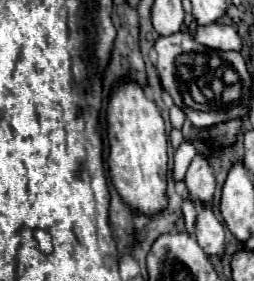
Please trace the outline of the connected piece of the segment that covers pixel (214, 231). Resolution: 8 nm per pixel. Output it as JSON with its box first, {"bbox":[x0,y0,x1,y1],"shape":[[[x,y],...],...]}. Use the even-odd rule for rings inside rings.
{"bbox":[195,207,225,259],"shape":[[[209,207],[199,209],[199,217],[197,217],[197,225],[195,225],[195,237],[207,255],[219,257],[219,259],[225,255],[223,225],[215,219],[215,215]]]}

